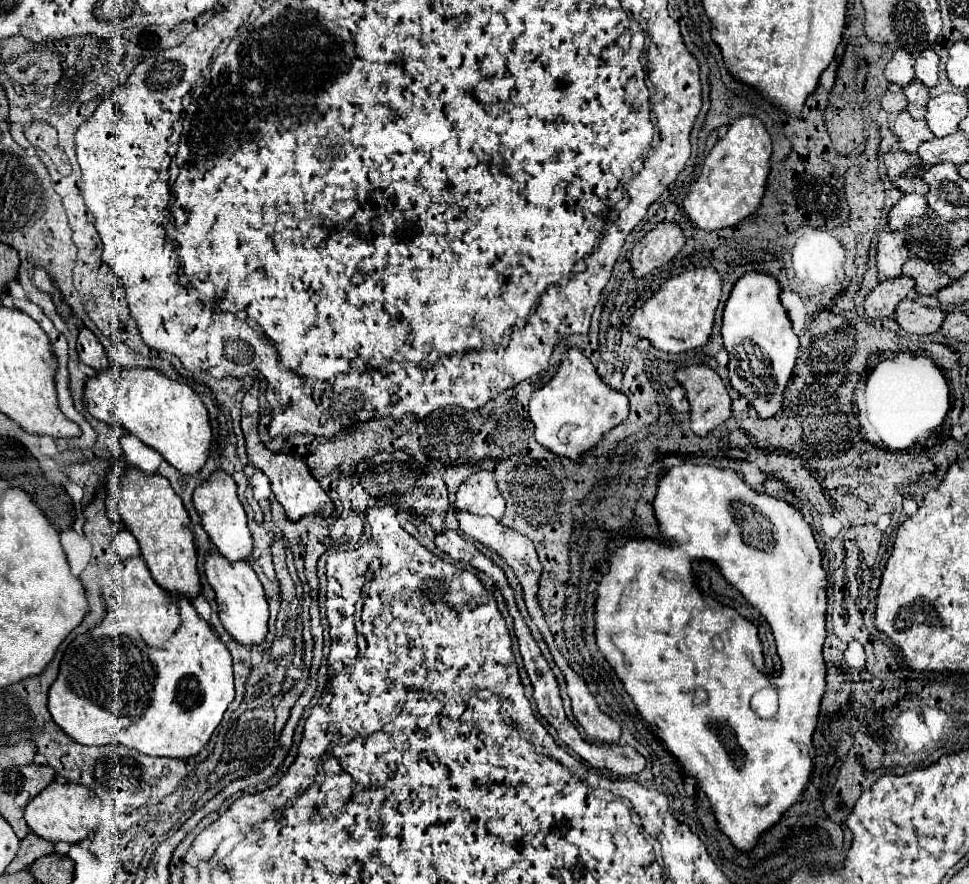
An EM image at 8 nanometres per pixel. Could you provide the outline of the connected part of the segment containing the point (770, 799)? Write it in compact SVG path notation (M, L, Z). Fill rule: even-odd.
M692 462L672 466L660 478L654 516L666 544L636 538L639 540L628 540L610 556L610 572L602 576L596 590L596 640L600 652L616 670L642 718L658 728L656 732L668 752L682 762L684 770L702 786L718 828L730 838L734 848L750 852L758 838L800 798L810 780L812 760L816 756L812 734L818 724L820 700L826 690L822 644L826 638L828 582L822 568L822 554L812 536L812 528L798 508L786 500L756 494L734 470ZM682 558L690 563L694 560L716 562L722 576L760 610L776 638L782 666L778 677L771 679L764 672L758 630L736 610L706 598L706 624L701 624L705 621L697 613L703 606L703 595L698 587L686 583L692 575L687 572L687 567L685 570L685 565L681 567L680 563L677 567ZM698 684L708 688L708 702L694 706L692 698Z

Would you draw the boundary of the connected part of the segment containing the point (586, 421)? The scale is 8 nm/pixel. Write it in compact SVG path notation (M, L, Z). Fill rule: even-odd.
M570 348L562 358L562 366L556 376L532 394L528 414L536 428L534 436L544 448L574 462L582 462L588 450L596 448L612 428L628 418L628 410L628 398L622 392L606 386L596 374L592 362L578 348ZM564 426L574 426L574 430L568 434L568 444L558 436Z

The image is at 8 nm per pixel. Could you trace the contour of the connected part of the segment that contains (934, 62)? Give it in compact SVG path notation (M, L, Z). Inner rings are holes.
M928 48L926 52L922 52L916 60L916 78L928 86L928 88L934 88L938 84L938 66L940 66L940 58L938 54Z

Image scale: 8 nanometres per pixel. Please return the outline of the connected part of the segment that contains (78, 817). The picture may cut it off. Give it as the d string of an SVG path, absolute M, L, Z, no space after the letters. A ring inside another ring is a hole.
M54 782L50 784L50 788L46 788L46 792L40 792L30 806L26 806L24 818L28 822L28 828L36 836L42 836L52 844L56 842L78 844L100 824L100 798L94 794L94 790L86 786Z

